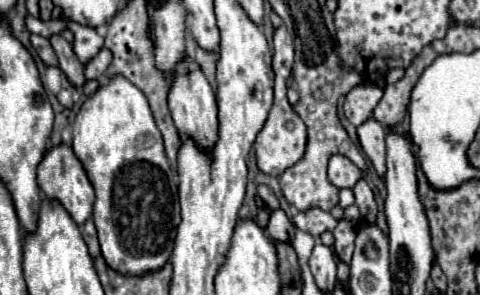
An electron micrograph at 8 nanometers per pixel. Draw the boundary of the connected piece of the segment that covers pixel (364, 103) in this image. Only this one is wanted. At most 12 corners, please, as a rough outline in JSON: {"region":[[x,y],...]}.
{"region":[[357,85],[345,97],[345,117],[355,127],[373,117],[383,89]]}

